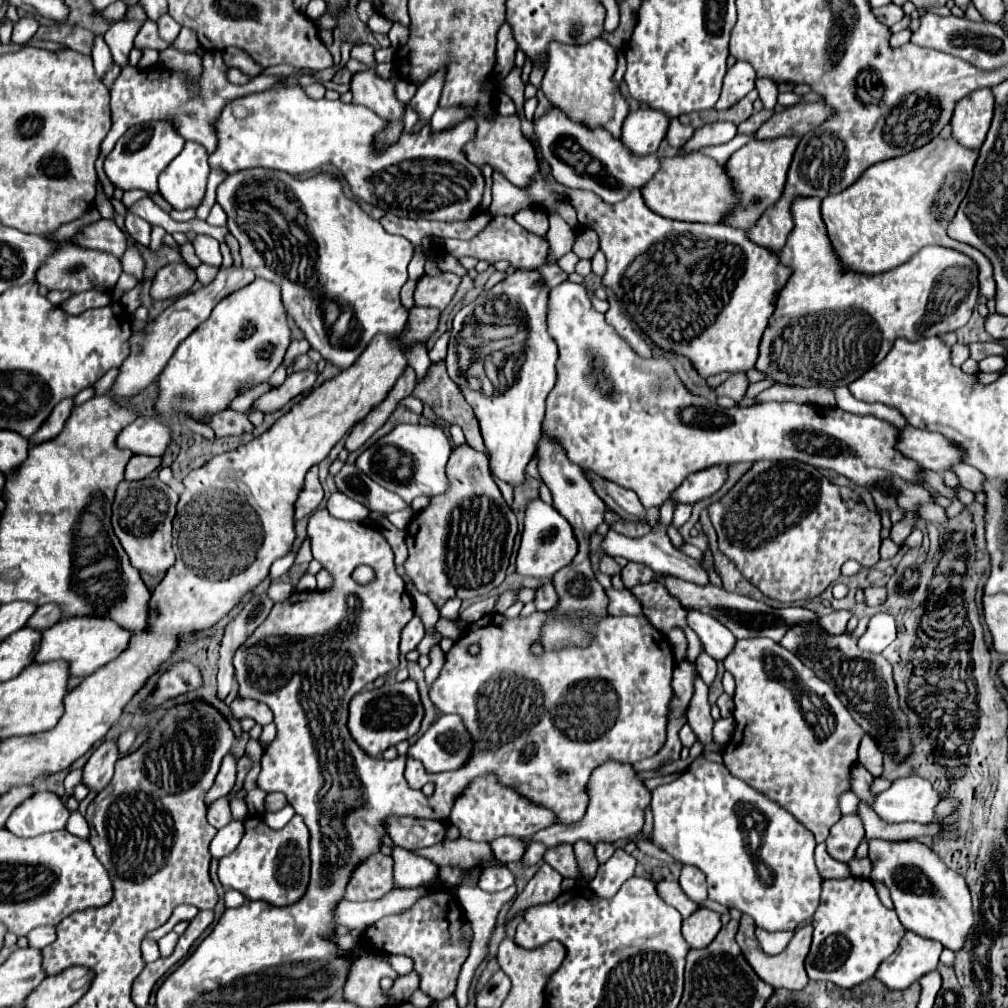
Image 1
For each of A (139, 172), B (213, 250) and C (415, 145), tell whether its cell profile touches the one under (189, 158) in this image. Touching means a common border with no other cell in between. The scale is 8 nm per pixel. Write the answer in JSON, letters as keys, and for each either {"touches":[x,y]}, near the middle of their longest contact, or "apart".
{"A":{"touches":[168,165]},"B":"apart","C":{"touches":[206,182]}}

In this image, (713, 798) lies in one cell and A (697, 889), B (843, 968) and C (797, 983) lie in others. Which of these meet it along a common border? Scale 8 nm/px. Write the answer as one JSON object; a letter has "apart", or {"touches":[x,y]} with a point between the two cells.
{"A":{"touches":[703,873]},"B":{"touches":[819,900]},"C":{"touches":[751,917]}}

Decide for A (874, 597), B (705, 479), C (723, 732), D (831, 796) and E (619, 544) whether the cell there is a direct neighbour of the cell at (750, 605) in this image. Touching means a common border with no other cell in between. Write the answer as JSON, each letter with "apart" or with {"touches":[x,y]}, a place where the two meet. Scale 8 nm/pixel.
{"A":"apart","B":"apart","C":"apart","D":{"touches":[758,637]},"E":{"touches":[682,579]}}

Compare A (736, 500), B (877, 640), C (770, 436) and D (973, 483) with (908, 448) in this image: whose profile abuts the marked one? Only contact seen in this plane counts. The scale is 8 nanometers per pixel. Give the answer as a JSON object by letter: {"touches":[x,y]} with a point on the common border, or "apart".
{"A":"apart","B":"apart","C":{"touches":[905,454]},"D":{"touches":[955,465]}}

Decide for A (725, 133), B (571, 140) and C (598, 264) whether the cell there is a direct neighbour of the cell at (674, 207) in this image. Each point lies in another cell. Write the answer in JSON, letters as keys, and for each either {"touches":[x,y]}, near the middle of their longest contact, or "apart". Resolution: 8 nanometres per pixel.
{"A":{"touches":[689,152]},"B":{"touches":[655,174]},"C":"apart"}

